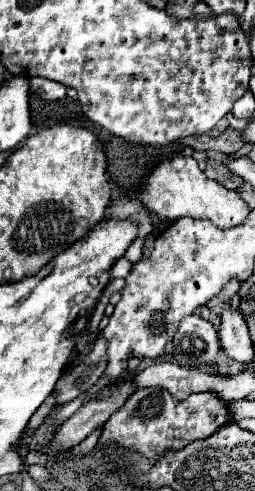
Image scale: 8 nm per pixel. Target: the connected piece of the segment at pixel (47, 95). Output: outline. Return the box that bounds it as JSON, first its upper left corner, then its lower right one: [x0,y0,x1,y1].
[29,78,67,100]

